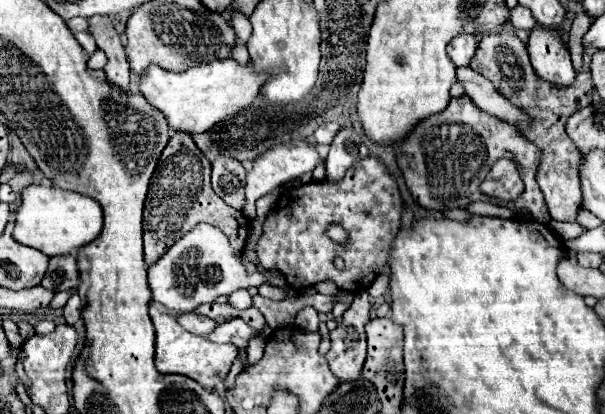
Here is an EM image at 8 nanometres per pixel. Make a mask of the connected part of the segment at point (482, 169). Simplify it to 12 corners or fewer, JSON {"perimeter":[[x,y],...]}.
{"perimeter":[[468,96],[412,128],[396,158],[438,212],[480,200],[500,158],[526,186],[514,210],[550,222],[538,148]]}

